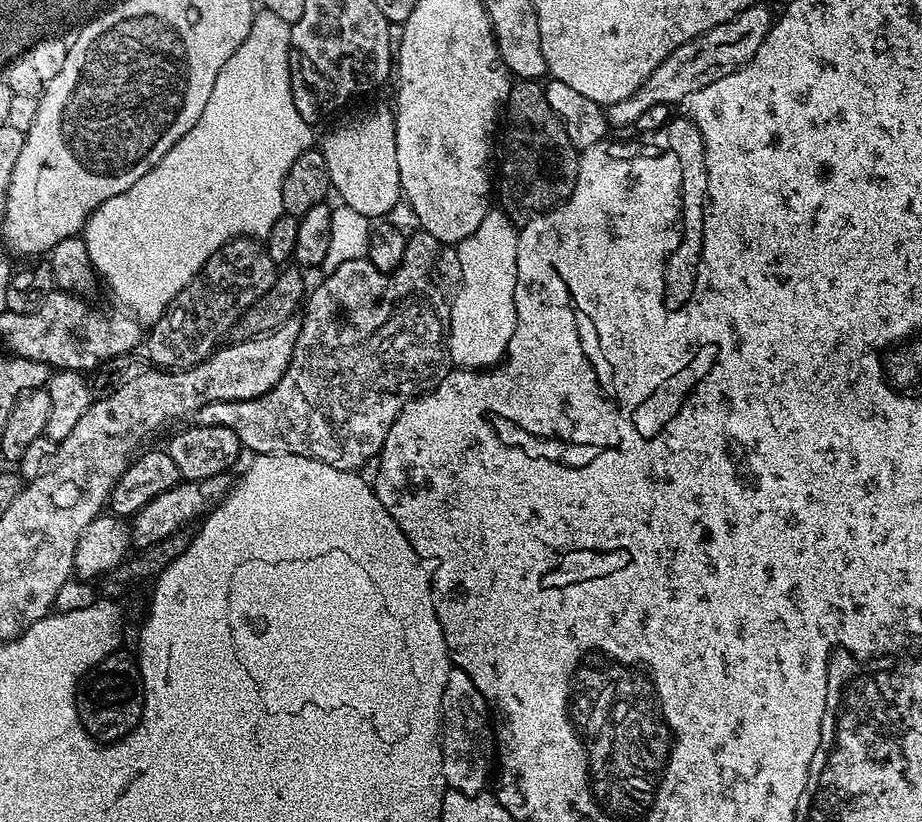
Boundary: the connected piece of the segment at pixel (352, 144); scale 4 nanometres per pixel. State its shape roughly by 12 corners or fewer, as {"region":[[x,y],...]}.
{"region":[[376,108],[324,136],[332,188],[384,218],[401,203],[396,117]]}

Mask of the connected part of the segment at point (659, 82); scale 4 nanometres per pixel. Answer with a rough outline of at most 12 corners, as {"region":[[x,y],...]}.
{"region":[[753,2],[678,46],[622,102],[613,129],[734,74],[774,12]]}

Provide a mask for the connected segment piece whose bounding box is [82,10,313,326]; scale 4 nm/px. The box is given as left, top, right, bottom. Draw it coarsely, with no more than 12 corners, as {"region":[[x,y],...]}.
{"region":[[253,15],[206,110],[82,237],[157,324],[236,232],[270,234],[313,129],[292,25]]}

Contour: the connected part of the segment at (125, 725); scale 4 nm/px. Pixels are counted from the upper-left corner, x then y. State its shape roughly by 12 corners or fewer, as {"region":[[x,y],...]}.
{"region":[[113,654],[76,690],[82,726],[123,741],[144,714],[135,659]]}

